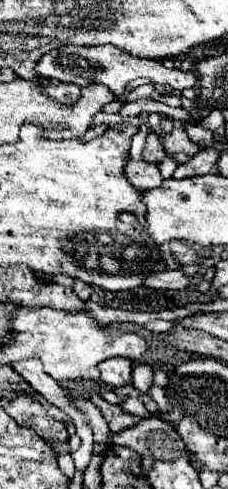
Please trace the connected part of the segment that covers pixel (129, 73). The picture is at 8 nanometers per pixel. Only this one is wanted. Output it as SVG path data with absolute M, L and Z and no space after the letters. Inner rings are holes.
M60 45L58 49L52 49L38 61L36 65L38 75L58 79L64 83L74 83L74 85L88 85L92 83L104 83L106 87L112 89L116 97L120 97L126 89L126 85L134 79L148 79L154 85L170 85L176 91L182 91L186 87L196 87L198 79L194 77L192 71L178 71L178 69L168 69L162 65L162 61L156 59L140 59L132 57L128 53L122 53L114 45L98 45L98 47L80 47L80 45Z

